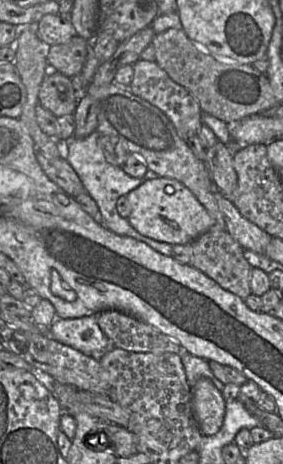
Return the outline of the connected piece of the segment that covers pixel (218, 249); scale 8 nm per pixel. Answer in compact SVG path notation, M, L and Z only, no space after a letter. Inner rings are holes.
M213 230L201 234L190 243L190 265L217 282L223 289L246 299L251 294L250 273L252 266L244 257L243 247L227 230Z

